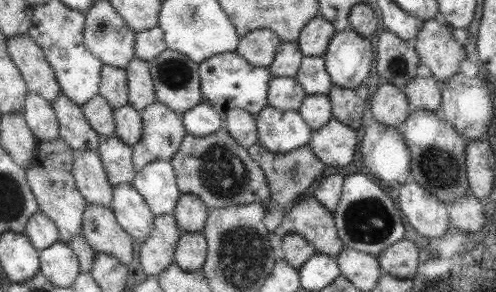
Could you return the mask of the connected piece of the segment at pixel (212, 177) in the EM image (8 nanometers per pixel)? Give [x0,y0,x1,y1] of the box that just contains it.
[171,130,270,209]

